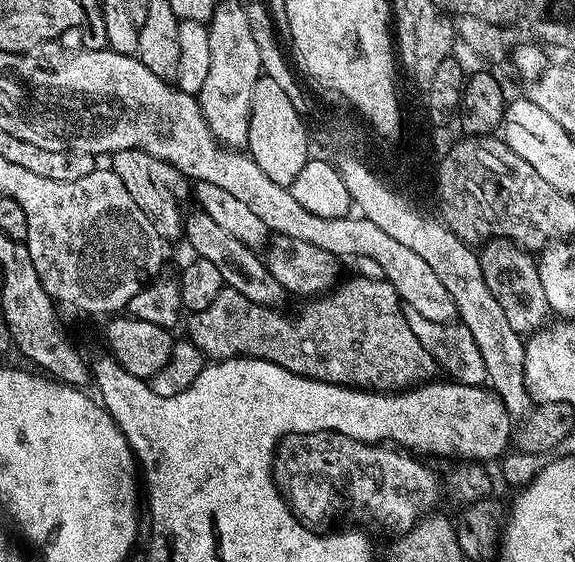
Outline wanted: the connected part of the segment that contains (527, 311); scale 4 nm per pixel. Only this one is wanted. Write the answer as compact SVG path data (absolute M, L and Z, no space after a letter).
M508 239L487 240L478 254L486 287L493 294L494 301L501 306L510 327L521 335L529 335L545 326L551 311L543 292L541 278L538 277L535 256Z

